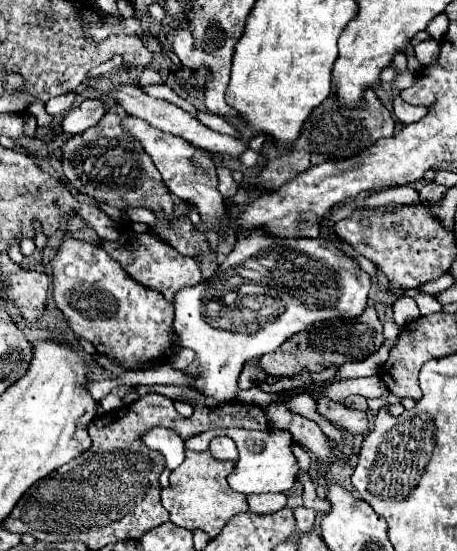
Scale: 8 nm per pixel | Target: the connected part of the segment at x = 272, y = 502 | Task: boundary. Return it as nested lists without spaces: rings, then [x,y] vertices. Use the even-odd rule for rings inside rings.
[[[247,495],[247,505],[249,511],[259,513],[259,515],[267,515],[267,513],[275,513],[279,509],[285,507],[285,495]]]

